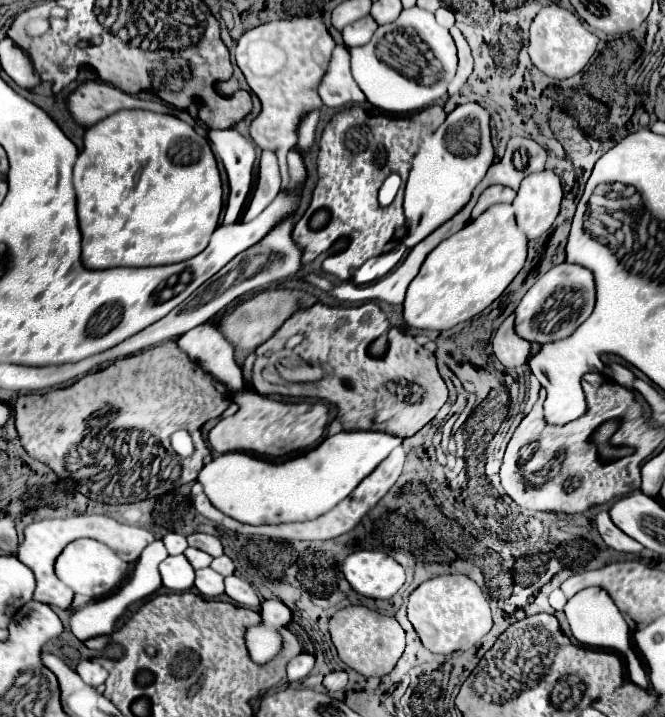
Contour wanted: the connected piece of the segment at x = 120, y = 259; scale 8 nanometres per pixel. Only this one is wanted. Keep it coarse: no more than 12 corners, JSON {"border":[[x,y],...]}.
{"border":[[186,121],[88,127],[74,189],[88,269],[206,249],[214,153]]}

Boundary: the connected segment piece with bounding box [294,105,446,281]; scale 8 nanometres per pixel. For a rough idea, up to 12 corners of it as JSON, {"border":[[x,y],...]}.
{"border":[[440,105],[336,113],[294,227],[302,261],[340,281],[404,237],[402,195]]}

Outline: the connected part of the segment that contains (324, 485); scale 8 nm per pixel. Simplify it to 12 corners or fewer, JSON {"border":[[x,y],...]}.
{"border":[[340,431],[284,463],[214,457],[198,475],[224,515],[310,521],[400,437]]}

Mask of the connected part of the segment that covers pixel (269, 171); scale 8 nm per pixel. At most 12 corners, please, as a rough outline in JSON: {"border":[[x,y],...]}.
{"border":[[262,151],[256,181],[258,213],[280,193],[280,171],[272,151]]}

